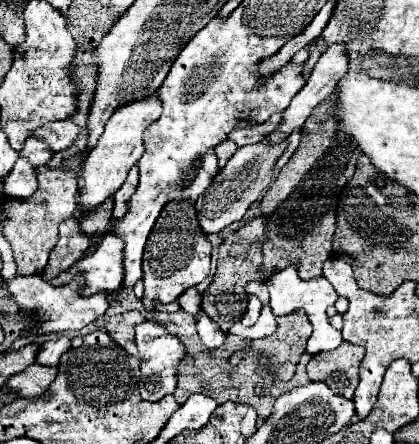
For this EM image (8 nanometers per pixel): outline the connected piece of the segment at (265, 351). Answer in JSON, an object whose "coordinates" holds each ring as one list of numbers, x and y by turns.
{"coordinates":[[302,311,276,317,276,321,278,327,272,335,252,341,252,351,268,359,266,369,274,381,290,381,296,363,306,349,306,339,312,333,312,323]]}

